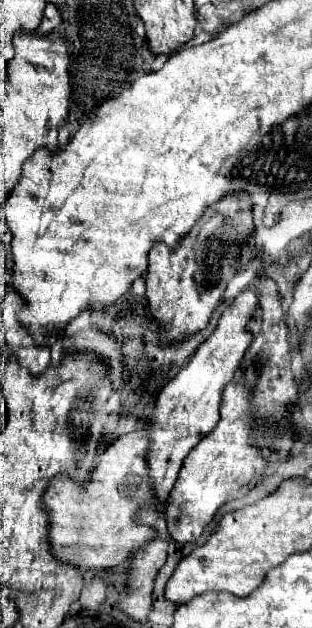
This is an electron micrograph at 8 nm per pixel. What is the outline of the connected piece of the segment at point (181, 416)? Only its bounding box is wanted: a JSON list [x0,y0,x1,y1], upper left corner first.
[149,287,259,501]

